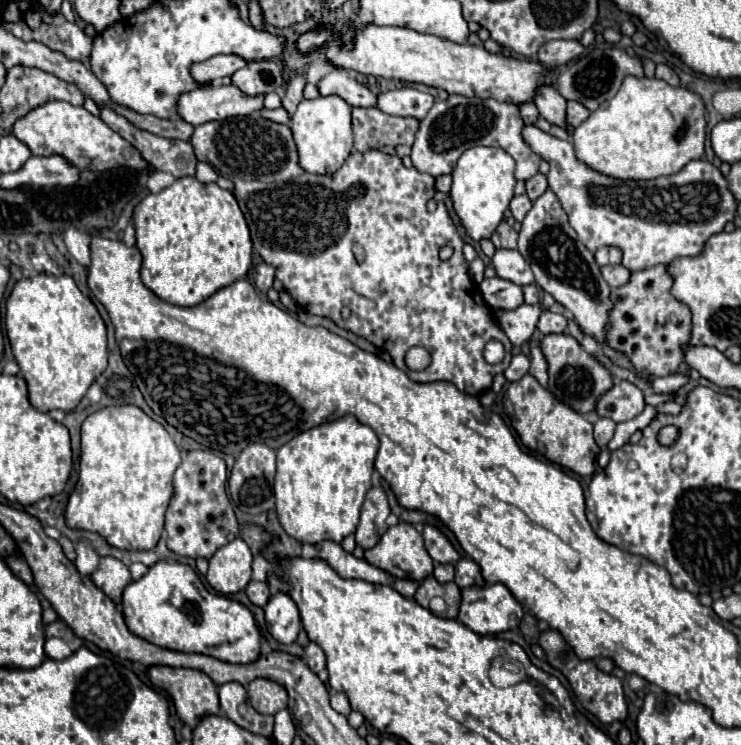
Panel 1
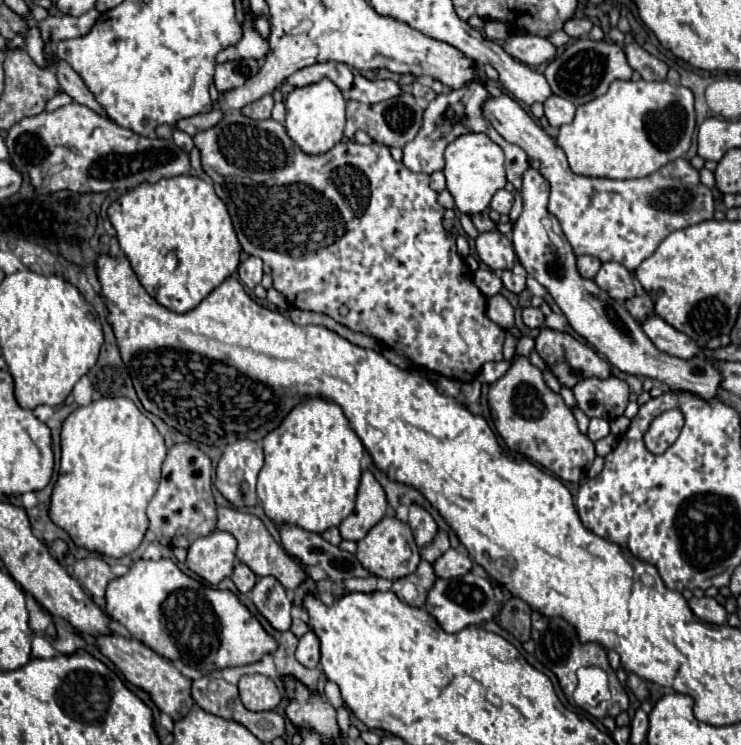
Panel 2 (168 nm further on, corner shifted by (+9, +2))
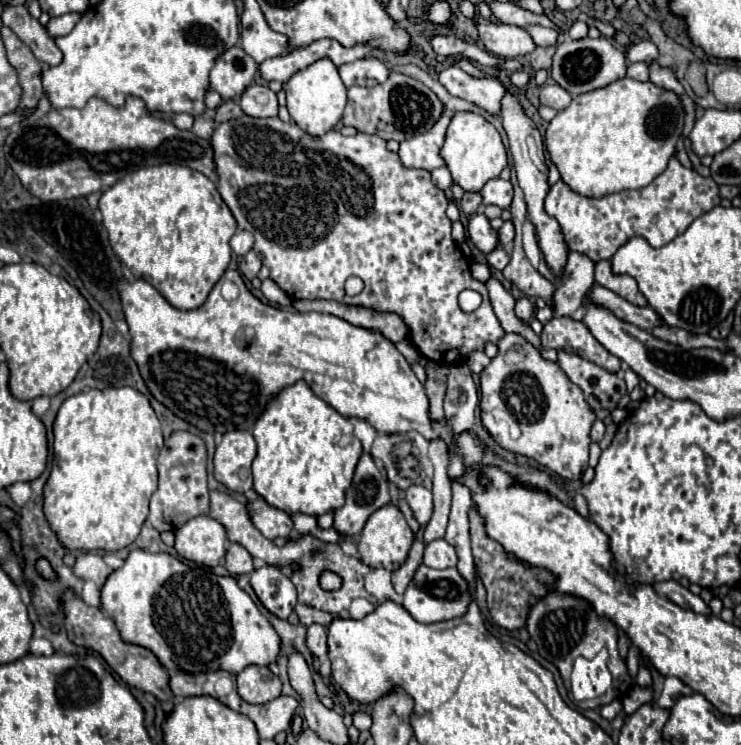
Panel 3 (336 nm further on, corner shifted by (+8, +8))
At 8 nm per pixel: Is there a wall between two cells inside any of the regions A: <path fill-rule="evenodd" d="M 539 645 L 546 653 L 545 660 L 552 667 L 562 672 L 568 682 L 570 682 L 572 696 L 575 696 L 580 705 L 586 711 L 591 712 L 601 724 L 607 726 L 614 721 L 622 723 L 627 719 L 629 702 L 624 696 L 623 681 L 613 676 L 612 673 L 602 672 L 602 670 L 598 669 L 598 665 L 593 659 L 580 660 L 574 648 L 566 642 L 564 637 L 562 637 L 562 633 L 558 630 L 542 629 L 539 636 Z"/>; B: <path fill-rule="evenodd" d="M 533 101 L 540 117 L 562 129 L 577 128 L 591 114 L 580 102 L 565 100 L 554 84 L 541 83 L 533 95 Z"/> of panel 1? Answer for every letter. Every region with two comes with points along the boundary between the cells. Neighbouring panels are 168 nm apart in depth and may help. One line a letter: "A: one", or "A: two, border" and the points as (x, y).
A: one
B: two, border (567, 101), (564, 107), (564, 120), (568, 128)

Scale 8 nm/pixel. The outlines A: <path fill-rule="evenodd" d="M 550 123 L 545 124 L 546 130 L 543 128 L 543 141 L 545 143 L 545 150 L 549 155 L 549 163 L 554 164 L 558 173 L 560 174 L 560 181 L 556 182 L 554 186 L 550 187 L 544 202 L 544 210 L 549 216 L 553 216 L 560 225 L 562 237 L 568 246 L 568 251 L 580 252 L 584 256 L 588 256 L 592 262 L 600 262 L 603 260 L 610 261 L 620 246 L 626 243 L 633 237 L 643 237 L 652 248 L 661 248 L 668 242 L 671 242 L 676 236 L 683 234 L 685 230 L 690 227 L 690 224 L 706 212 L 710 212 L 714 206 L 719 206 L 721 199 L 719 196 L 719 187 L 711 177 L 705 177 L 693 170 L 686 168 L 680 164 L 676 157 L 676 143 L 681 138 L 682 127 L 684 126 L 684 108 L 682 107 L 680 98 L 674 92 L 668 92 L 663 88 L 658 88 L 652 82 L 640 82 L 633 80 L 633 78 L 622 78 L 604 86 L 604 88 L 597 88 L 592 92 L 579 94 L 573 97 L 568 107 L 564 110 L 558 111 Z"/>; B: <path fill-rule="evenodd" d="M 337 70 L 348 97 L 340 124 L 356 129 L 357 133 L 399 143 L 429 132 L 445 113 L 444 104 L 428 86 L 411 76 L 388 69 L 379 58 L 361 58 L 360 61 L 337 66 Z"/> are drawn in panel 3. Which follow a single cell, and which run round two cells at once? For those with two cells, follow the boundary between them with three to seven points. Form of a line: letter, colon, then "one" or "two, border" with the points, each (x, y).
A: two, border (674, 154), (665, 168), (643, 187), (622, 189), (601, 197), (581, 195), (560, 179)
B: two, border (391, 70), (385, 80), (376, 85), (355, 84), (347, 89)

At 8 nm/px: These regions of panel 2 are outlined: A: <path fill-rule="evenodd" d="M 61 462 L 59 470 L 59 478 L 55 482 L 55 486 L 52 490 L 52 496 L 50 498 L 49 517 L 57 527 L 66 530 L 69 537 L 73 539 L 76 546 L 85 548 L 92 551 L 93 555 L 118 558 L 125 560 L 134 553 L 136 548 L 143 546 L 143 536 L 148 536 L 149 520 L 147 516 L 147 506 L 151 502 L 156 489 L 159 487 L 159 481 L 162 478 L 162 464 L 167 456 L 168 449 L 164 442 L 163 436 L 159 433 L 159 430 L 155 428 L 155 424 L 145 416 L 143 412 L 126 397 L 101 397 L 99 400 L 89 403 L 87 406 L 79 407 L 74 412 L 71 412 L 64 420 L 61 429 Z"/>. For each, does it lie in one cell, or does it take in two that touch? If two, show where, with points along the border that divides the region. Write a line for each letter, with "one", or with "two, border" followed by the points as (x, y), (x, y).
A: one

